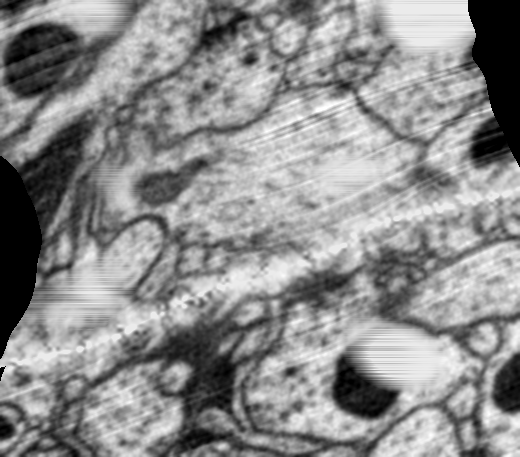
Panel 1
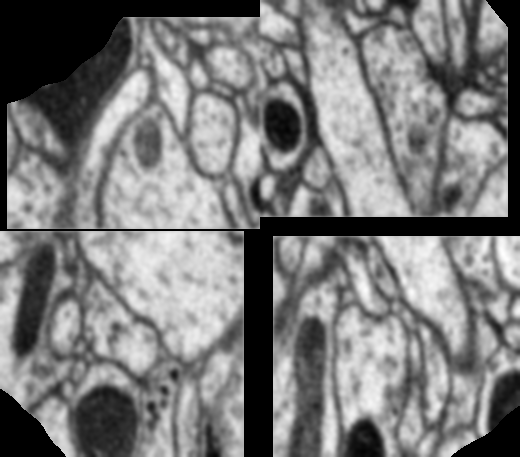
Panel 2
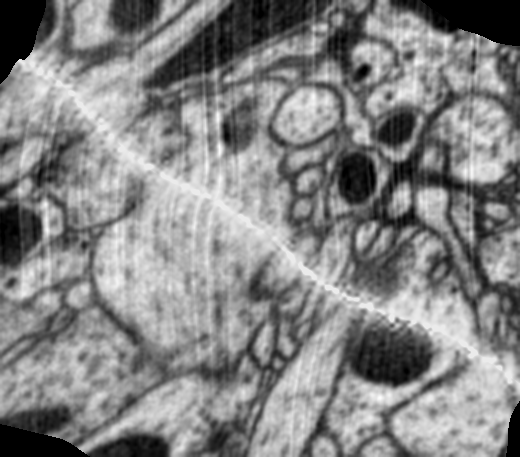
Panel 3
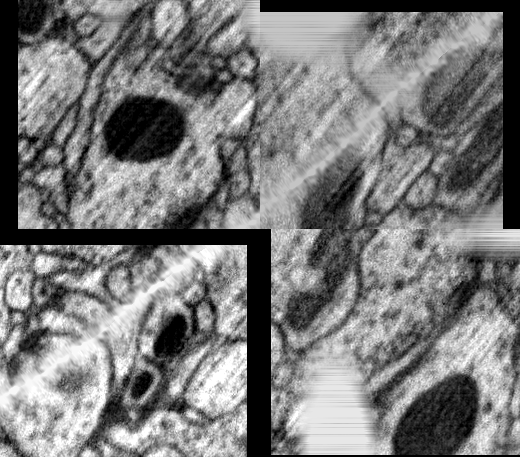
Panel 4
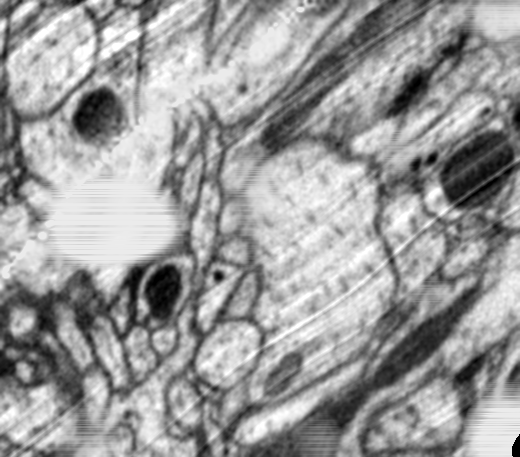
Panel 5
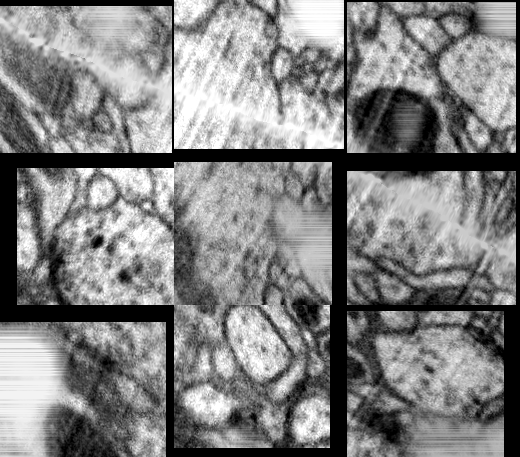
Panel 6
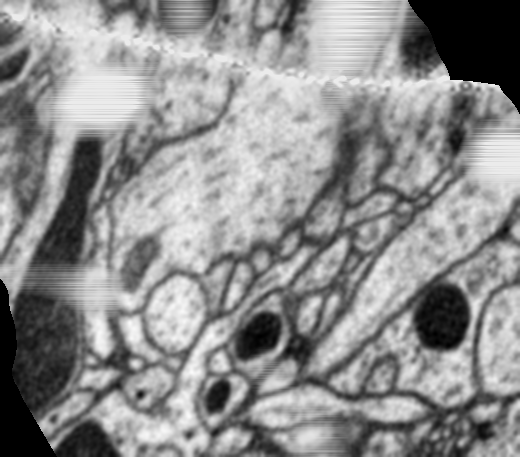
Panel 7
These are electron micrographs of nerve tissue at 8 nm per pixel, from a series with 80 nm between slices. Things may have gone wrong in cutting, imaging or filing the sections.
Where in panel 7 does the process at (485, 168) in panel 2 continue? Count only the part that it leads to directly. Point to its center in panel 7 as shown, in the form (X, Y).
(432, 345)

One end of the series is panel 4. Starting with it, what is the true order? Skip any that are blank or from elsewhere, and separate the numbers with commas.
4, 6, 1, 3, 7, 5, 2

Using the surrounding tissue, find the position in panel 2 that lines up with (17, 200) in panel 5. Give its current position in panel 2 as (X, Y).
(470, 85)

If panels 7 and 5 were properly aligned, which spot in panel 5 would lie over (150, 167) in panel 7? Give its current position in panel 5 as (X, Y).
(376, 305)

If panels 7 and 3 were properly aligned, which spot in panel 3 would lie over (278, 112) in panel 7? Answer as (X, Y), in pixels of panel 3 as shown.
(142, 267)

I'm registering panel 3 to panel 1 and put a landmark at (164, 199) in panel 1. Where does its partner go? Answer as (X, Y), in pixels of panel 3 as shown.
(253, 140)

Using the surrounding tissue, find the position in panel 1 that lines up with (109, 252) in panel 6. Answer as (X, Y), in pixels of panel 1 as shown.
(237, 64)

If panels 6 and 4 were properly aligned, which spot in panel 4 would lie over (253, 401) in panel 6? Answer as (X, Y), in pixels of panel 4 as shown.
(225, 431)

